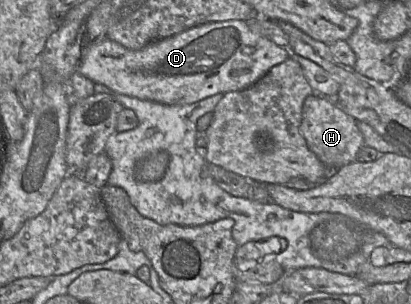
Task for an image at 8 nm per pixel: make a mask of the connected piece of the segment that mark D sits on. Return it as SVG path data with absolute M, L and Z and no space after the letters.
M228 20L192 27L176 35L153 41L139 50L125 48L110 39L92 42L83 48L78 71L94 83L103 84L118 94L164 105L190 105L216 94L247 89L289 56L289 48L279 47L254 33L247 21Z

